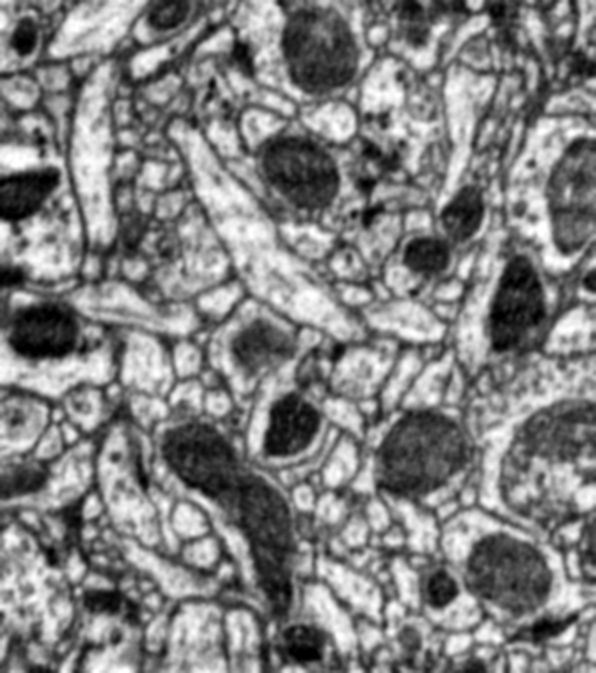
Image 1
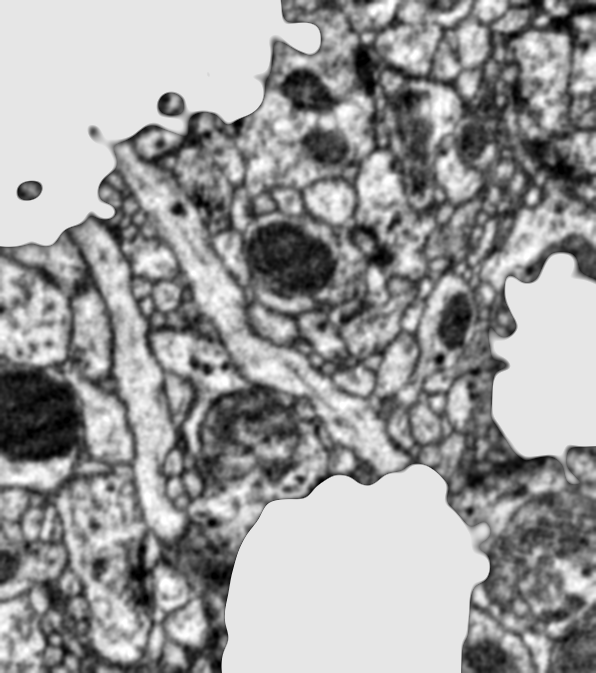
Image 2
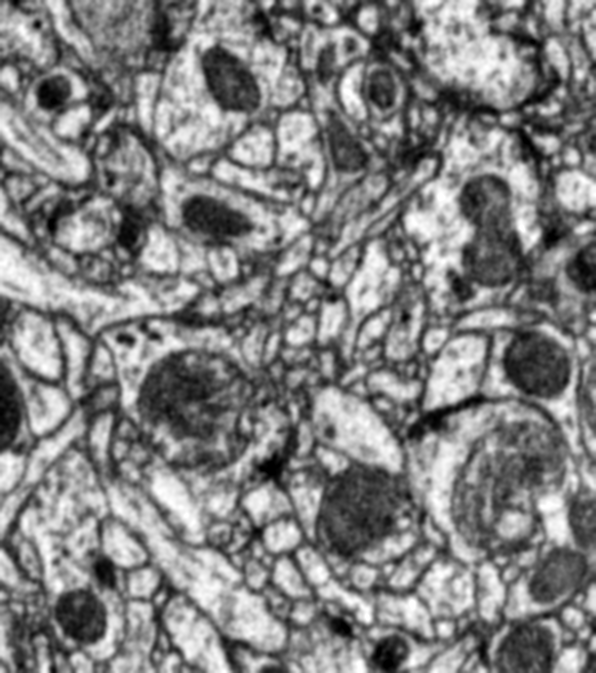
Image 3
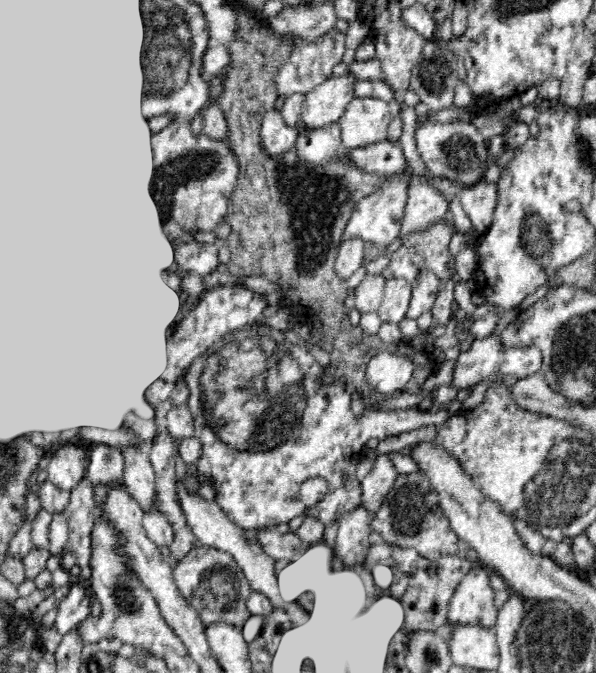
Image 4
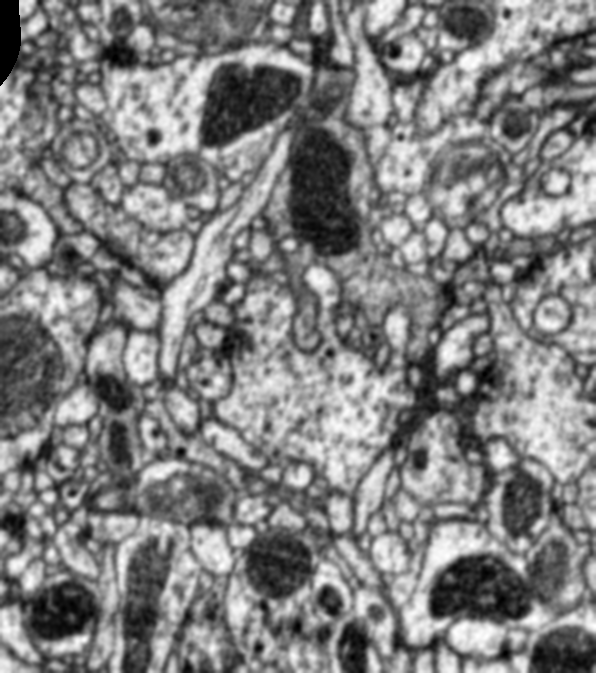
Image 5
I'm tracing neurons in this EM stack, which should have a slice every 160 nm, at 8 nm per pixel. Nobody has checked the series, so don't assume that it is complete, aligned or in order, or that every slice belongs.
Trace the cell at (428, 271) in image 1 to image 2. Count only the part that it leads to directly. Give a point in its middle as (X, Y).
(400, 359)

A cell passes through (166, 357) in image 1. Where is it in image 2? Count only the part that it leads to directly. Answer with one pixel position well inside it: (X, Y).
(108, 436)

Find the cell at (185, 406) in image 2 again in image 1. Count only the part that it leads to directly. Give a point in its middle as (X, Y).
(216, 305)

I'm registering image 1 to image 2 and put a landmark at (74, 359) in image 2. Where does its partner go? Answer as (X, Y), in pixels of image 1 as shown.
(85, 272)

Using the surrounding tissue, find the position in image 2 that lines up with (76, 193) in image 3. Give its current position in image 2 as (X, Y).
(156, 212)

